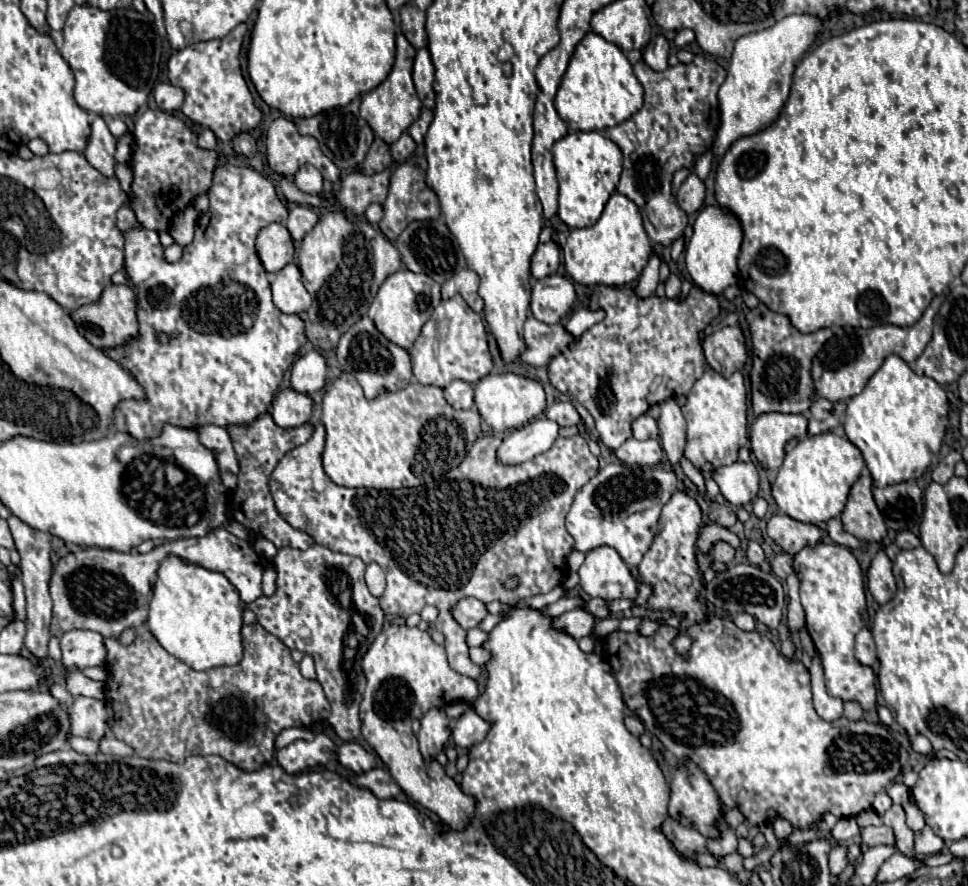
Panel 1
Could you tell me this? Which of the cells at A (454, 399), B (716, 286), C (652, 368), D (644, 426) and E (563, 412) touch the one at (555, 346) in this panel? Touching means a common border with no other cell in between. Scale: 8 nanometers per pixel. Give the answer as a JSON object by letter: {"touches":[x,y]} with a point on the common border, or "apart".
{"A":"apart","B":"apart","C":{"touches":[562,352]},"D":"apart","E":"apart"}

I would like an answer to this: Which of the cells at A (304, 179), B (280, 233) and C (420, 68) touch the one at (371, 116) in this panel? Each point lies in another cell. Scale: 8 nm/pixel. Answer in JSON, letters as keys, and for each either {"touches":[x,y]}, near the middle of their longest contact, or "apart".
{"A":"apart","B":"apart","C":{"touches":[413,81]}}

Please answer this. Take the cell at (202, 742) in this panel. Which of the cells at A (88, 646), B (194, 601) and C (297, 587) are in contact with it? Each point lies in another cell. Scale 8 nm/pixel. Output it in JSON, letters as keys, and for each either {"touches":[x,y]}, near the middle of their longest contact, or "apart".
{"A":{"touches":[106,651]},"B":{"touches":[189,665]},"C":{"touches":[274,635]}}

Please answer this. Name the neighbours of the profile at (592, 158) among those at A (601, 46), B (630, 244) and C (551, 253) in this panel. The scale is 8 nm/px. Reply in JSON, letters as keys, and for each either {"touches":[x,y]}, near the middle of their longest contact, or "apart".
{"A":{"touches":[584,130]},"B":{"touches":[599,216]},"C":"apart"}

